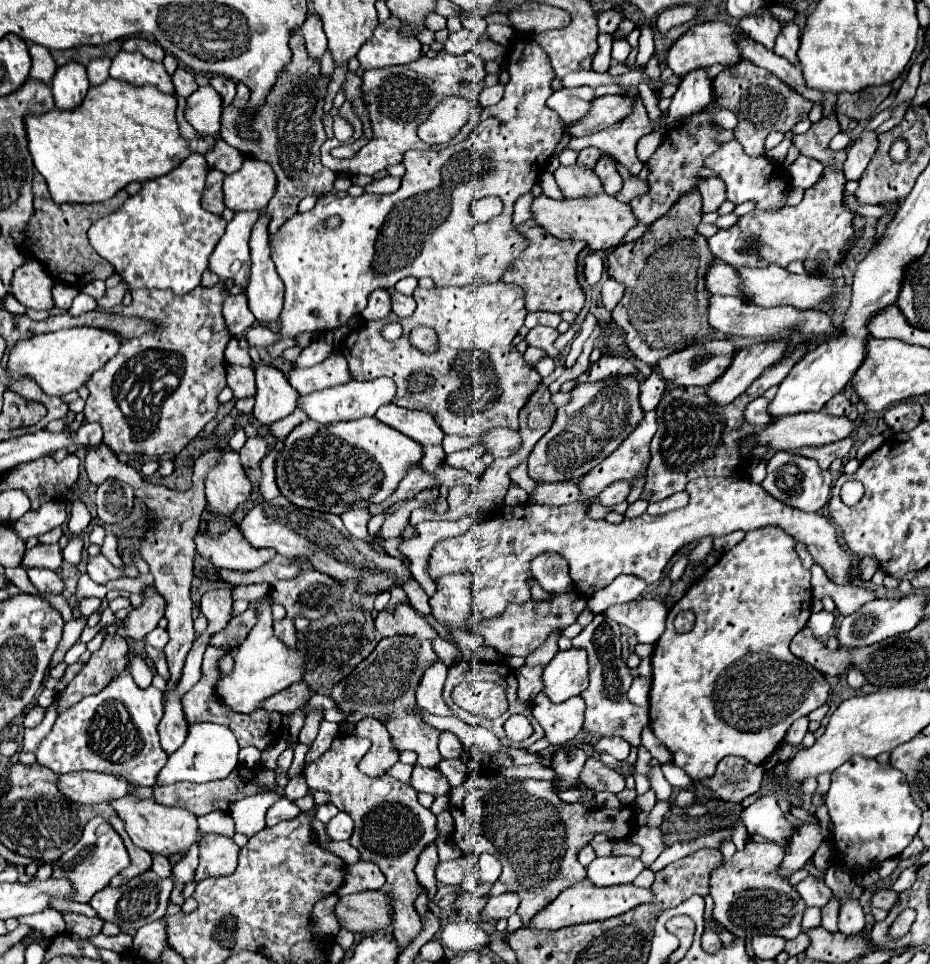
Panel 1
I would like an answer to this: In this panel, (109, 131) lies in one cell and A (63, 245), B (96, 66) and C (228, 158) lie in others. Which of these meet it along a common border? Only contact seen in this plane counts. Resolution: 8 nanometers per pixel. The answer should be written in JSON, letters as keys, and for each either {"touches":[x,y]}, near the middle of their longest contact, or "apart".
{"A":{"touches":[72,202]},"B":{"touches":[100,83]},"C":{"touches":[210,148]}}

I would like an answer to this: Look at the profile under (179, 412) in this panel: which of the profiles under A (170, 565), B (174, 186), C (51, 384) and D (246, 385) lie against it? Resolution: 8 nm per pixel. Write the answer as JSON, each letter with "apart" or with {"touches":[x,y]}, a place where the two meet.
{"A":{"touches":[110,449]},"B":{"touches":[166,289]},"C":{"touches":[105,363]},"D":{"touches":[225,375]}}

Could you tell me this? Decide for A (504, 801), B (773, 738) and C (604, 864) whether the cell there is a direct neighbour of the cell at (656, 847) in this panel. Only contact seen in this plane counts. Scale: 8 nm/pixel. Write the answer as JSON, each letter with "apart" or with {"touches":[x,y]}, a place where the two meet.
{"A":{"touches":[632,832]},"B":"apart","C":{"touches":[642,862]}}

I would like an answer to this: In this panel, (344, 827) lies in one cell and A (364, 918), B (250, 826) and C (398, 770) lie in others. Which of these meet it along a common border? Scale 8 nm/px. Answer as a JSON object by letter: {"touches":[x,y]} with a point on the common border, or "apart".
{"A":"apart","B":"apart","C":"apart"}

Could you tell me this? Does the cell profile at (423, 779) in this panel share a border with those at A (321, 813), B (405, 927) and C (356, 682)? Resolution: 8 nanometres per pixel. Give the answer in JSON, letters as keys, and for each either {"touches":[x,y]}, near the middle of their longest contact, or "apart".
{"A":"apart","B":{"touches":[413,787]},"C":{"touches":[425,766]}}

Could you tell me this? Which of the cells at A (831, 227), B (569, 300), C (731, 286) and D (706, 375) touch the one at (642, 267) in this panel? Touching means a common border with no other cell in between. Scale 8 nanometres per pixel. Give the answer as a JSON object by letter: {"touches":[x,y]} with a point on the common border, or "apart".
{"A":{"touches":[709,249]},"B":"apart","C":{"touches":[704,276]},"D":{"touches":[683,347]}}

